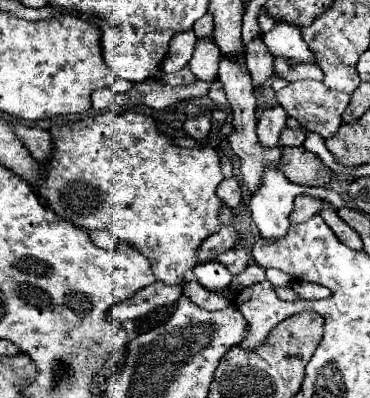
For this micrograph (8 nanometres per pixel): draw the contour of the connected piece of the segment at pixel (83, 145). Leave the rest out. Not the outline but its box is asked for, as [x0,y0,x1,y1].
[34,110,224,284]

